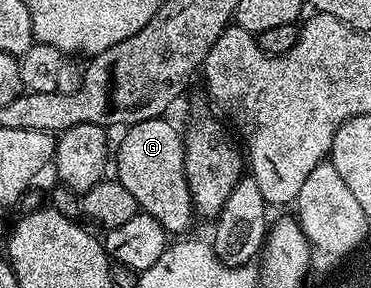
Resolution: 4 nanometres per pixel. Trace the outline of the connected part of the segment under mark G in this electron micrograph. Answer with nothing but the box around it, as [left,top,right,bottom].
[113,118,197,234]

